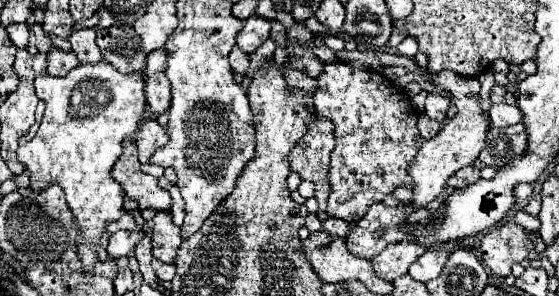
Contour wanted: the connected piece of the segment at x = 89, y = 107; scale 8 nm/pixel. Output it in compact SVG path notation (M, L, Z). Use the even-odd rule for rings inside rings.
M100 61L98 65L78 65L66 77L36 77L34 87L36 95L46 103L46 113L36 137L24 143L24 147L18 147L18 161L30 173L30 189L42 191L48 185L60 185L64 189L66 203L74 215L74 225L84 235L84 239L78 241L78 257L84 263L84 273L92 273L98 261L102 231L108 223L120 219L122 215L122 187L110 177L110 171L122 155L122 141L136 133L144 117L144 81L140 75L120 75L108 61Z

